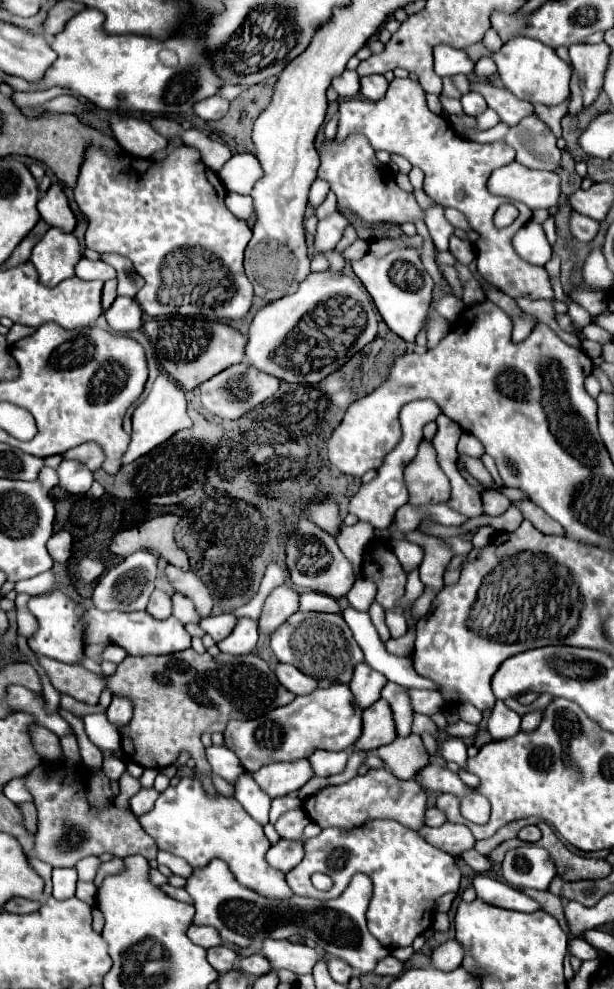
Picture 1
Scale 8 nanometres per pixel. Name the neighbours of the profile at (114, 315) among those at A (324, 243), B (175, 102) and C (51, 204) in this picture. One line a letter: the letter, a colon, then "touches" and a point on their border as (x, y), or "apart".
A: apart
B: apart
C: apart

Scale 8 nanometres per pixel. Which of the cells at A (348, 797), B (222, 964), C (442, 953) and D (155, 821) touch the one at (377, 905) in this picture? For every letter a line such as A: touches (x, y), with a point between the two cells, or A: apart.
A: touches (371, 820)
B: apart
C: apart
D: touches (288, 885)

